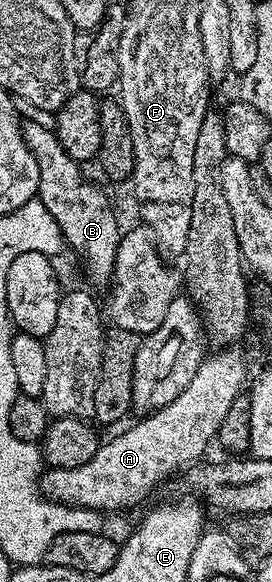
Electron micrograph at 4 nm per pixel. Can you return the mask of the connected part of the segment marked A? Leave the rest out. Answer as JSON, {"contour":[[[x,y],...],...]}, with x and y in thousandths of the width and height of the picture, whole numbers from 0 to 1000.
{"contour":[[[801,600],[790,610],[761,608],[721,644],[695,656],[676,675],[629,694],[581,706],[522,716],[496,734],[467,737],[452,747],[419,747],[404,756],[364,759],[353,785],[313,799],[279,799],[279,806],[158,808],[147,818],[147,842],[165,856],[206,864],[246,864],[257,871],[327,871],[335,878],[393,881],[485,871],[515,863],[577,830],[596,830],[636,809],[665,811],[746,787],[768,761],[783,763],[801,751],[801,739],[838,710],[853,689],[893,677],[890,656],[904,651],[904,624],[875,600]]]}

